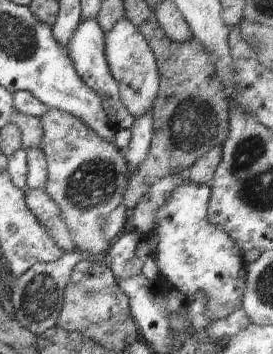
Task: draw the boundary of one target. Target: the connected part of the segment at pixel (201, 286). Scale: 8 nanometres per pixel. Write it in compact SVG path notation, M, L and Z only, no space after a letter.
M190 181L173 192L157 214L152 232L157 235L158 247L153 256L160 275L164 275L184 296L193 298L199 292L204 294L212 302L212 310L206 315L212 320L221 320L236 308L242 308L248 263L245 263L243 249L221 227L209 222L210 196L210 185Z

